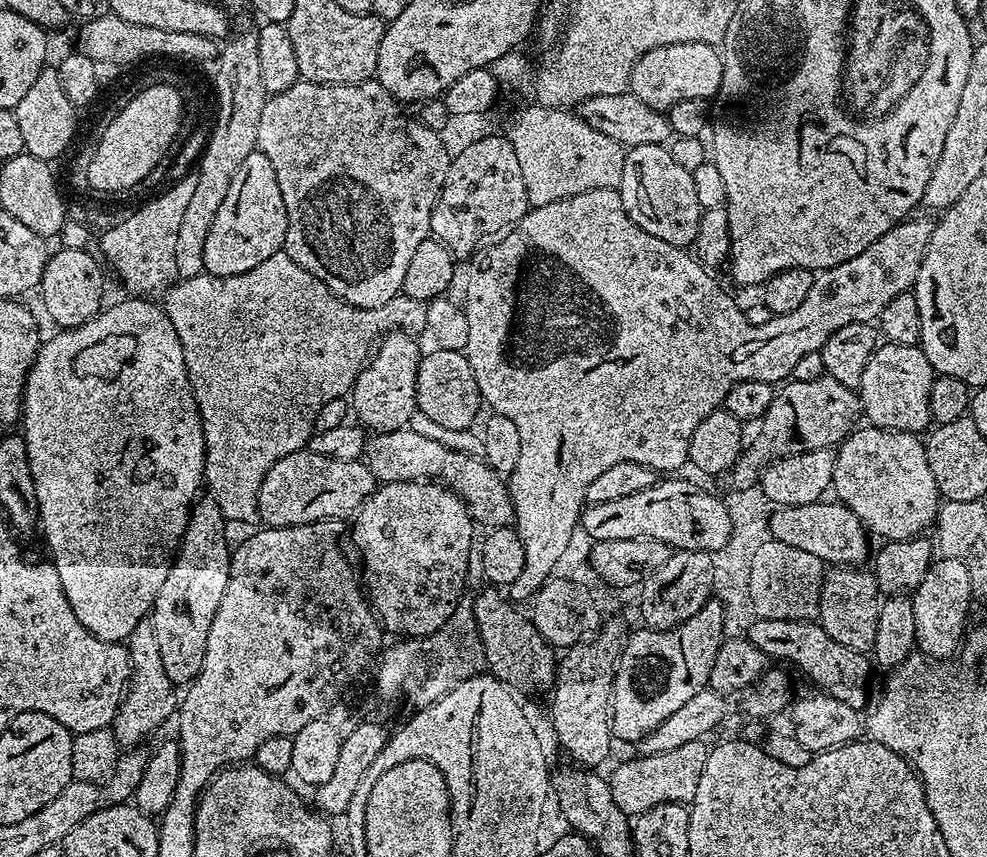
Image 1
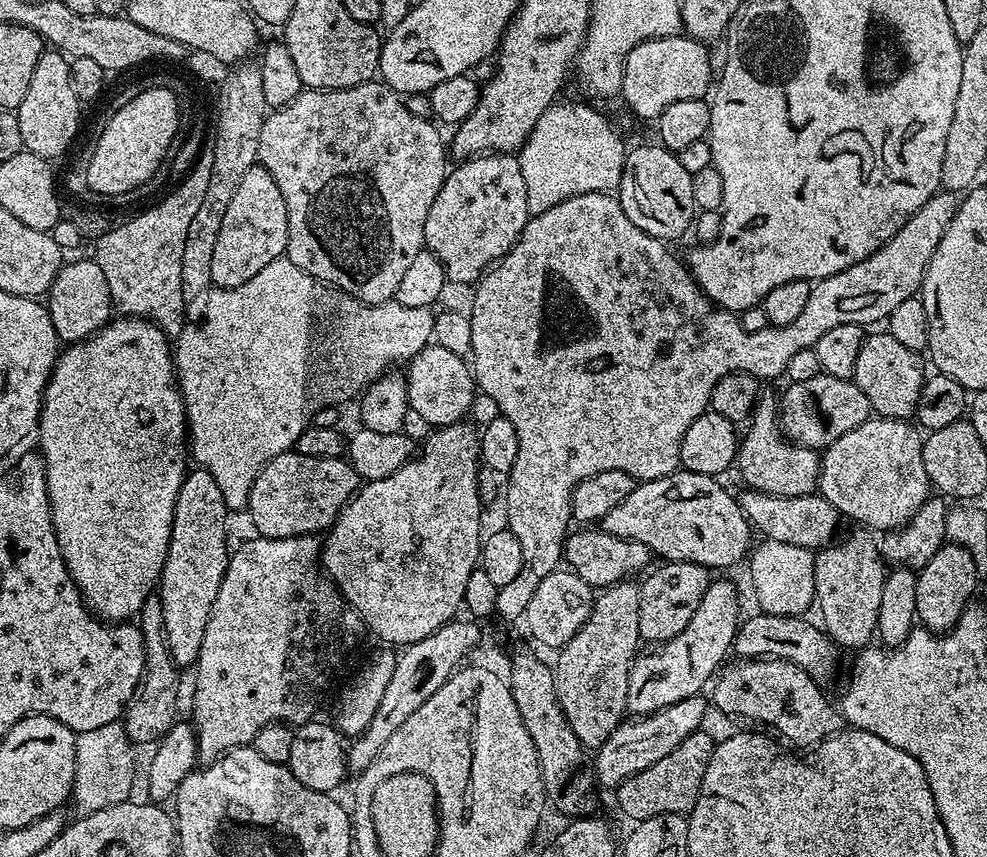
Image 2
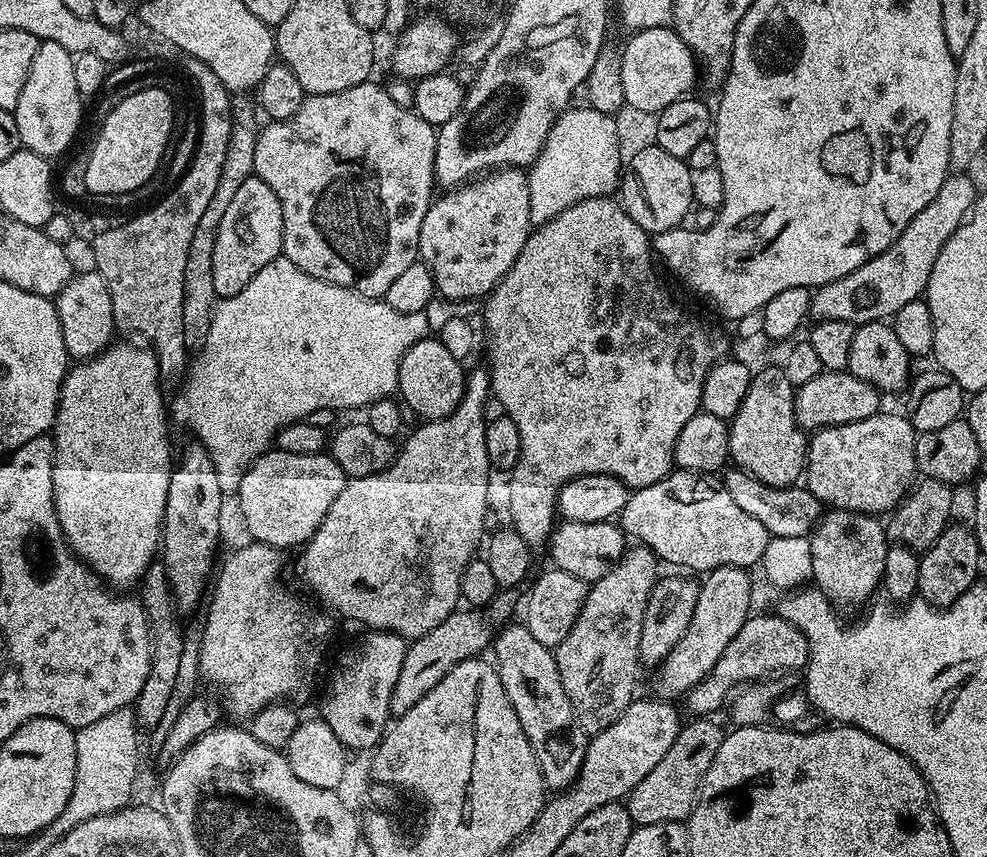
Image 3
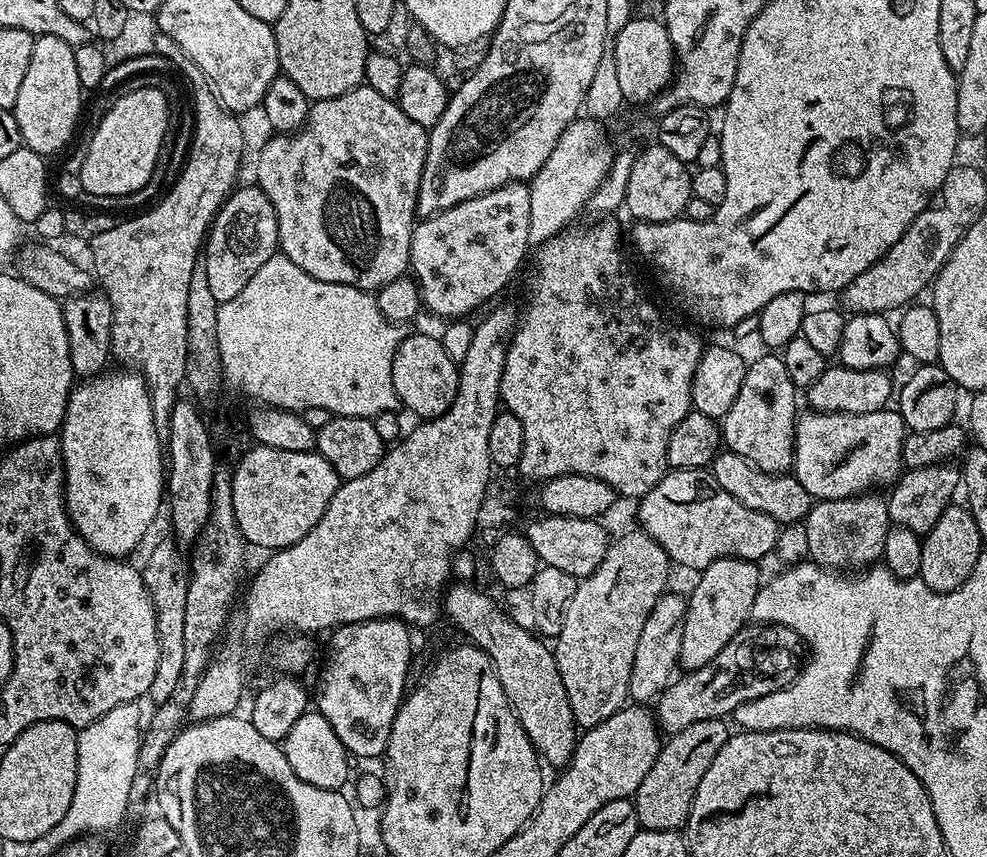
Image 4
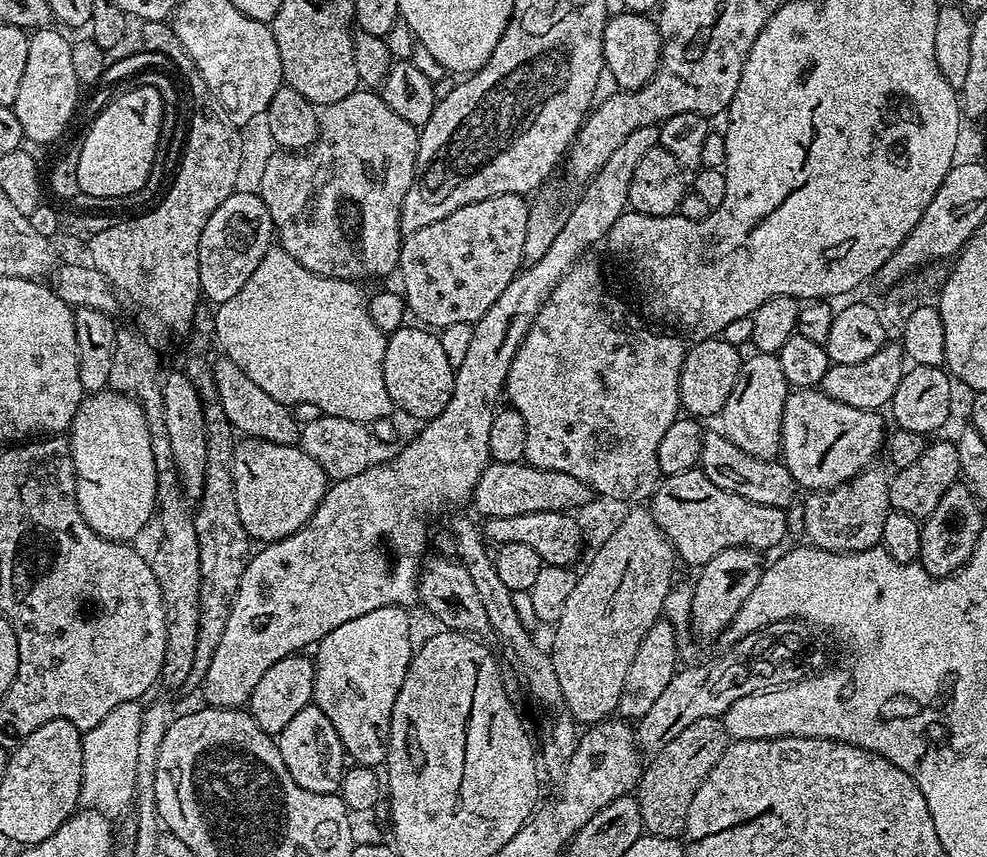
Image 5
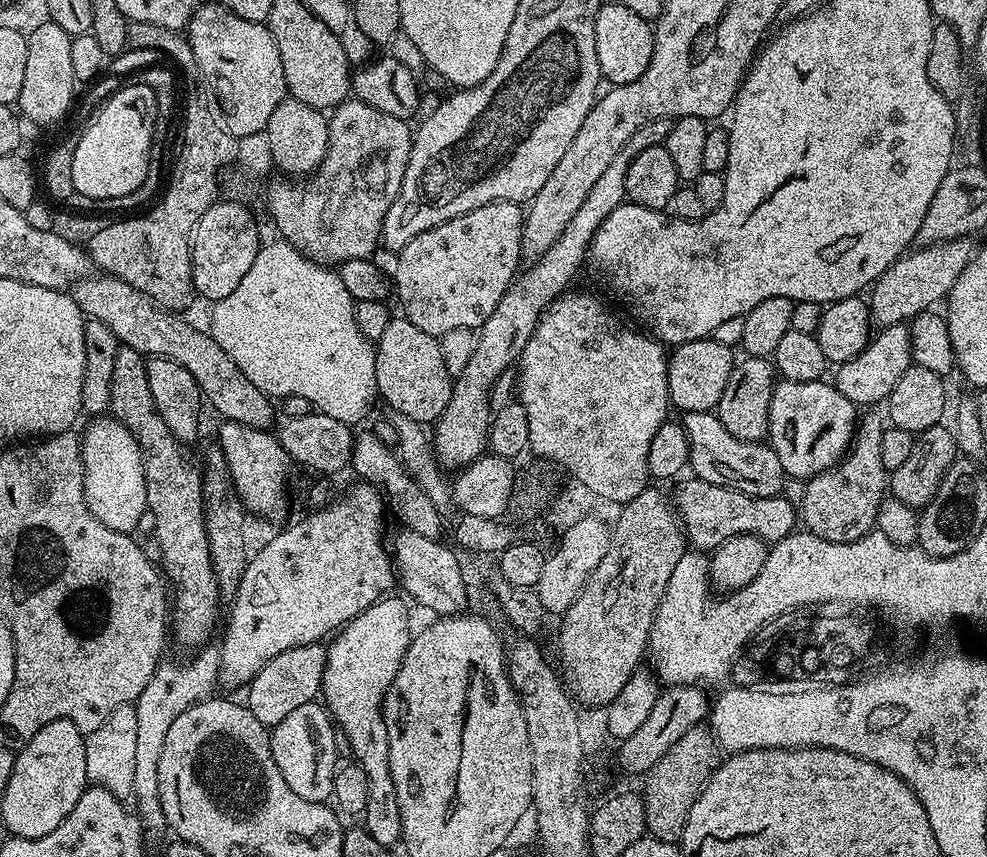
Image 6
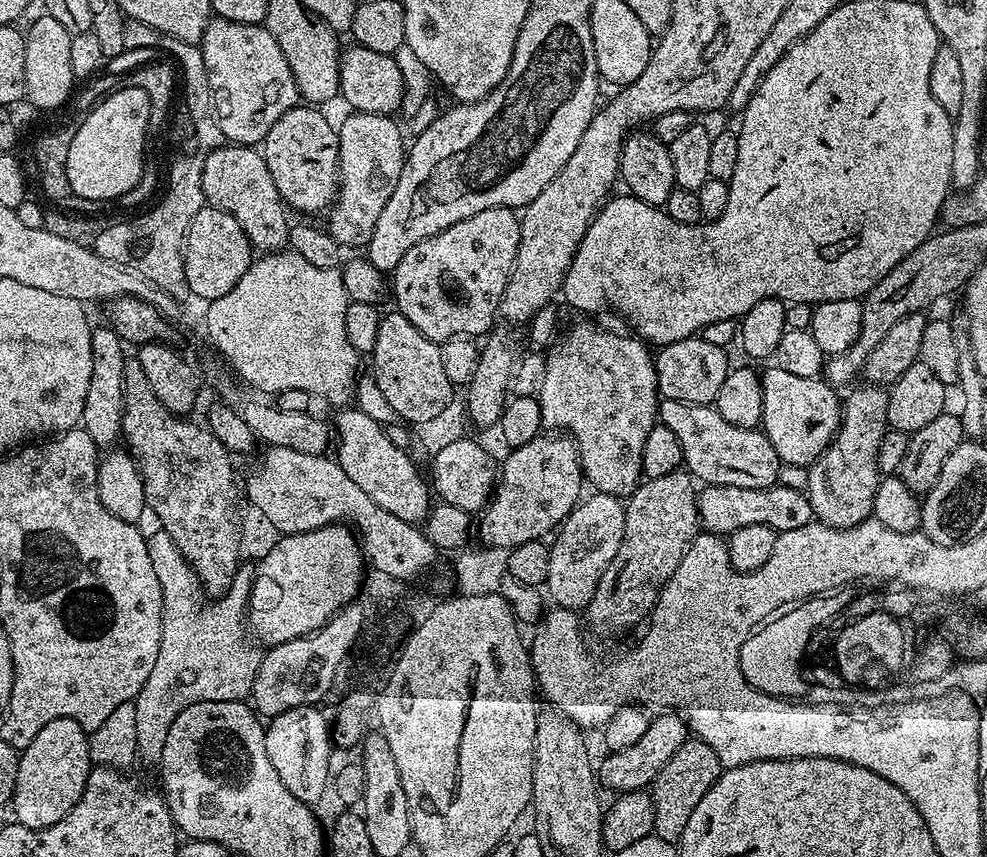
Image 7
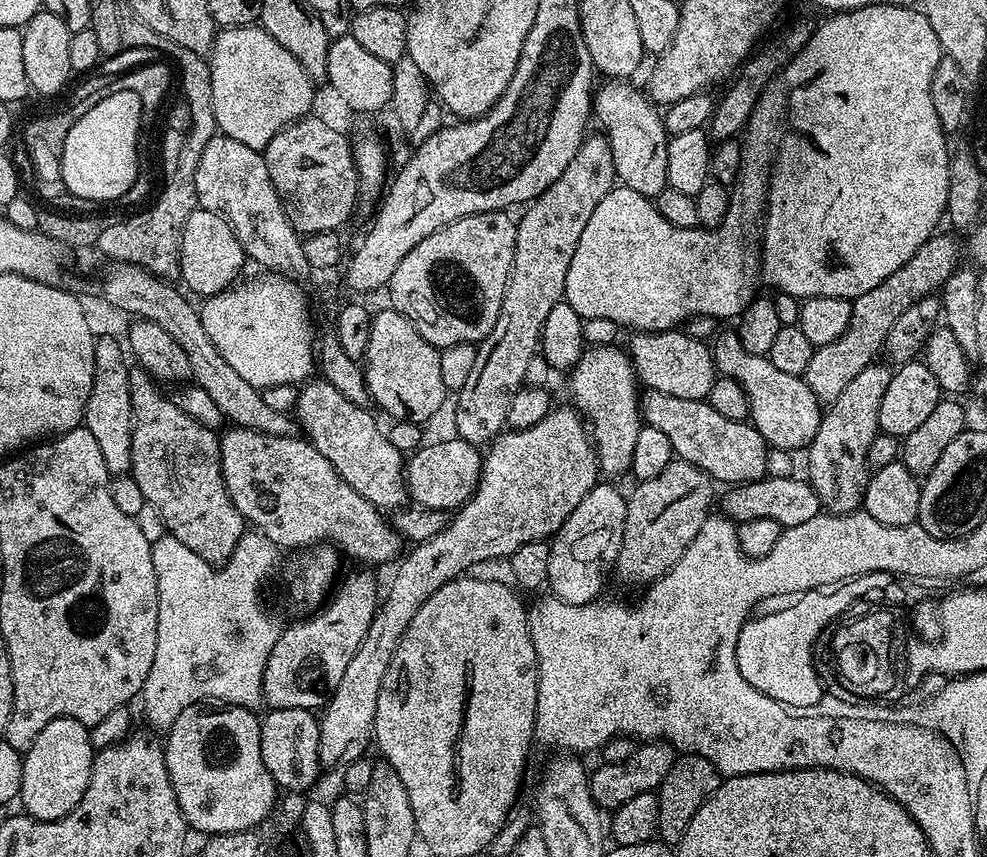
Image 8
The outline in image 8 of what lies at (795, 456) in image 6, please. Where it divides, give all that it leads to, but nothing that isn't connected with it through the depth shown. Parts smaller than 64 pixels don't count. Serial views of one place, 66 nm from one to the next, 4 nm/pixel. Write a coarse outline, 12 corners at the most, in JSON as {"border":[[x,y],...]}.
{"border":[[739,331],[711,341],[717,373],[738,380],[769,449],[818,434],[822,401],[803,376],[752,356]]}

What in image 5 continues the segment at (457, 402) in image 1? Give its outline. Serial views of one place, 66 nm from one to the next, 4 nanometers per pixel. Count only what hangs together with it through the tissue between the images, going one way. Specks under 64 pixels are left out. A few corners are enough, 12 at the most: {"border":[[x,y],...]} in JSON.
{"border":[[435,331],[388,336],[382,378],[393,405],[438,418],[456,370]]}

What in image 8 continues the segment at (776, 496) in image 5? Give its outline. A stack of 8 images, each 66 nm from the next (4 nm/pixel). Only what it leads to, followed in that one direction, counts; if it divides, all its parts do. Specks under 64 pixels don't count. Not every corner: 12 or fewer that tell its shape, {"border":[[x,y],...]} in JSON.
{"border":[[651,390],[640,410],[724,486],[768,475],[768,443],[707,400]]}

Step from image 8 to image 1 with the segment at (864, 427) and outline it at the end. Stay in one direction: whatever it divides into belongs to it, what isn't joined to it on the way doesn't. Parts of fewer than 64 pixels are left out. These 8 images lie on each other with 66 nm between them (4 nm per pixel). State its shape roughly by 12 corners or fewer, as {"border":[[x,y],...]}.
{"border":[[836,566],[820,587],[818,623],[871,653],[882,593],[860,566]]}

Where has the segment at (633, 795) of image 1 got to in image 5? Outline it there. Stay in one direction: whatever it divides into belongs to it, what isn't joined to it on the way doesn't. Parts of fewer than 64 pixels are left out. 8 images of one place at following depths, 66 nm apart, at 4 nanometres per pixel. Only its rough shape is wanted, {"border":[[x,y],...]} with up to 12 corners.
{"border":[[698,718],[644,764],[647,835],[683,837],[690,802],[730,737]]}

